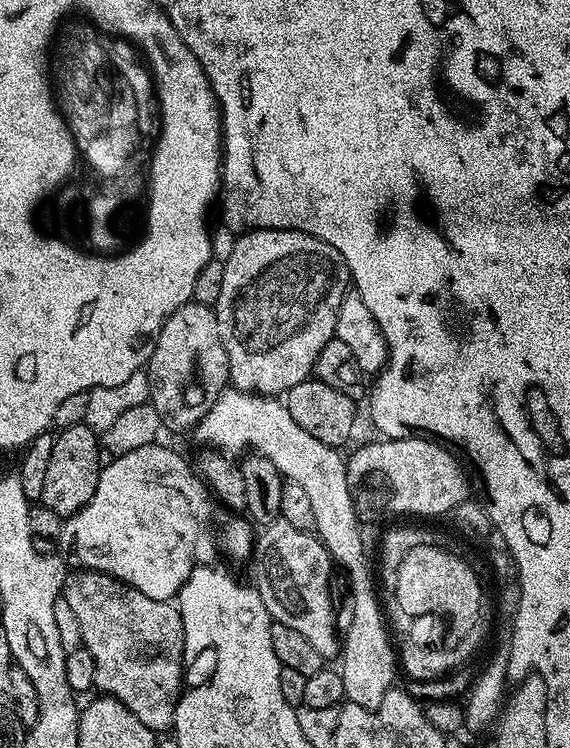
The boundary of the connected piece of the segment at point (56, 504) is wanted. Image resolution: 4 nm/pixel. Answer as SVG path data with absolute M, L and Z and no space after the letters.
M85 423L59 429L55 438L50 450L50 467L46 470L46 486L42 486L39 503L61 518L67 518L84 508L90 498L94 498L102 467L102 445L98 433Z

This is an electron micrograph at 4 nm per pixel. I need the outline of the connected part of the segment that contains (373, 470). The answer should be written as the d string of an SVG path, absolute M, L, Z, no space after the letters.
M420 434L376 439L380 440L354 449L352 457L349 455L346 460L346 486L350 486L352 504L361 517L380 516L387 508L400 516L440 516L443 512L451 513L462 501L469 499L464 468L456 461L457 453L451 447Z

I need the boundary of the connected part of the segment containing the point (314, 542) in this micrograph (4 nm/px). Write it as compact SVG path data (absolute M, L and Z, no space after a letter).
M274 520L259 529L252 545L251 564L251 583L273 621L298 630L325 658L339 657L342 640L336 628L336 609L328 585L334 575L334 561L321 540L311 531L298 530L290 522Z

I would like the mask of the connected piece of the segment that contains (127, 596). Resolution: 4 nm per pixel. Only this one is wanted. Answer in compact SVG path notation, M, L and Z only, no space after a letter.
M72 570L65 575L62 598L78 618L82 647L94 654L94 682L103 695L120 700L150 726L153 732L171 729L176 718L176 704L180 700L182 681L186 671L184 659L184 631L180 609L167 600L146 598L133 584L123 584L107 572Z

